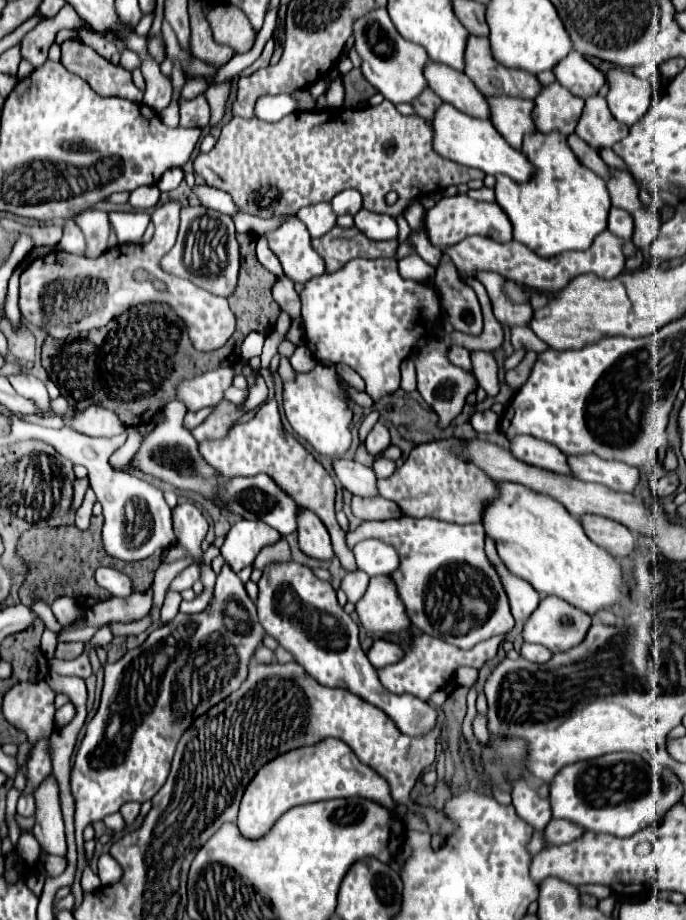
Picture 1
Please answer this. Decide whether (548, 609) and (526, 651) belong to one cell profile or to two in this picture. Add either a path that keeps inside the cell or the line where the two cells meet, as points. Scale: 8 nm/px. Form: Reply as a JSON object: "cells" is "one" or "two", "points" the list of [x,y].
{"cells":"two","points":[[524,643],[540,644],[541,646],[550,648],[552,651],[557,652]]}

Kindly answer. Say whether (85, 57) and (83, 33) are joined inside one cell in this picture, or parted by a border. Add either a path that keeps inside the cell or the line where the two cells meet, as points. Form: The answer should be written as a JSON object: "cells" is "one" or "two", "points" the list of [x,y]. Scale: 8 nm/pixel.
{"cells":"two","points":[[78,39],[83,41],[88,47],[94,48],[101,56],[110,60],[113,64],[120,65]]}

